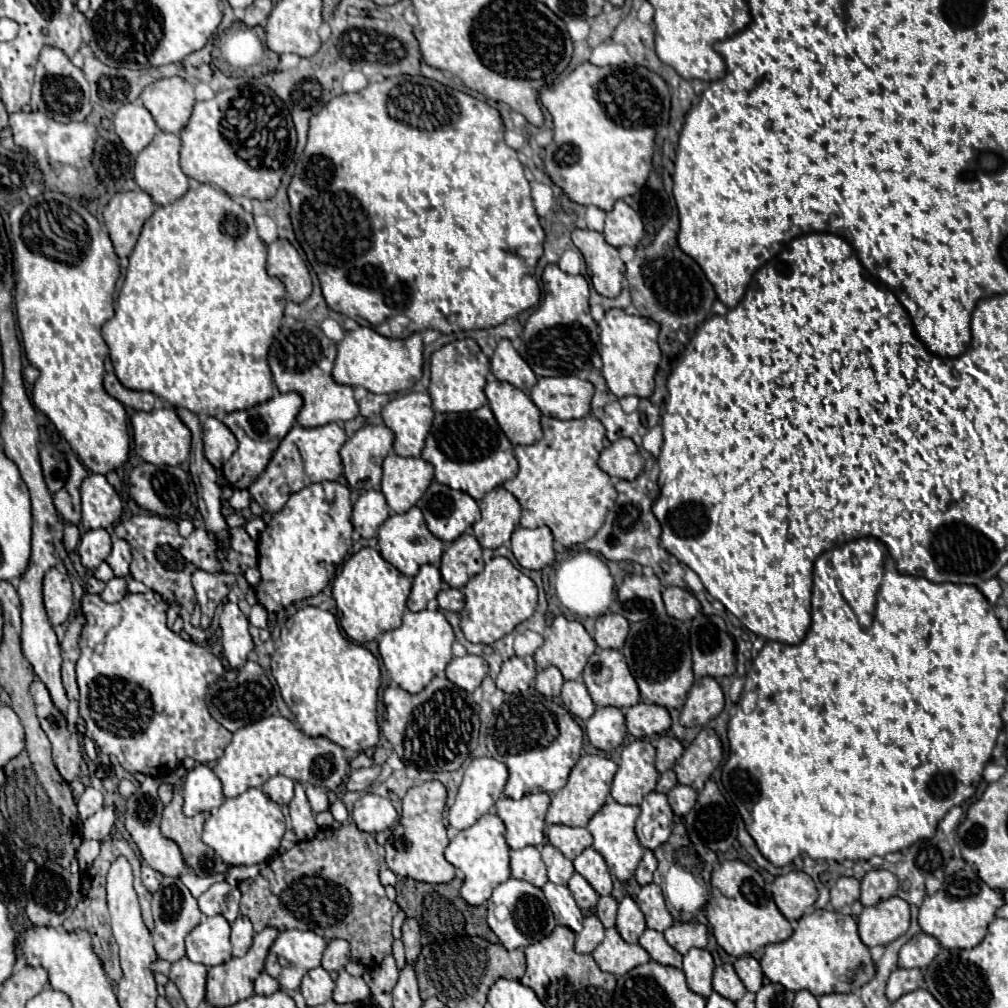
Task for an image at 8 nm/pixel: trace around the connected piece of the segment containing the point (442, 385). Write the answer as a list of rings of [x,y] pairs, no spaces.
[[[463,338],[445,344],[431,356],[431,386],[429,394],[433,400],[435,412],[469,412],[487,404],[483,392],[487,384],[487,372],[491,364],[489,358],[481,352],[479,344],[473,338]]]

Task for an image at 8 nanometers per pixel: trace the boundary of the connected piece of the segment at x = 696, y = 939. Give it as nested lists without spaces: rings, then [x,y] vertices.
[[[675,922],[663,934],[679,954],[687,954],[691,948],[707,946],[707,928],[701,922]]]

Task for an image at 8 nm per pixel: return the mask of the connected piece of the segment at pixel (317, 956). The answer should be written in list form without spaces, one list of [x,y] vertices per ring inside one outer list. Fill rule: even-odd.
[[[285,930],[269,950],[265,972],[273,976],[281,988],[297,990],[301,978],[321,964],[327,940],[311,930]]]

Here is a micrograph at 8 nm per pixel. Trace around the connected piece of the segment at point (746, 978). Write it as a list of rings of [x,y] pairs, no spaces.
[[[741,956],[735,960],[735,972],[737,976],[741,978],[741,982],[745,984],[745,988],[749,992],[757,992],[761,988],[761,982],[763,982],[763,970],[761,970],[761,964],[757,958],[753,956]]]

